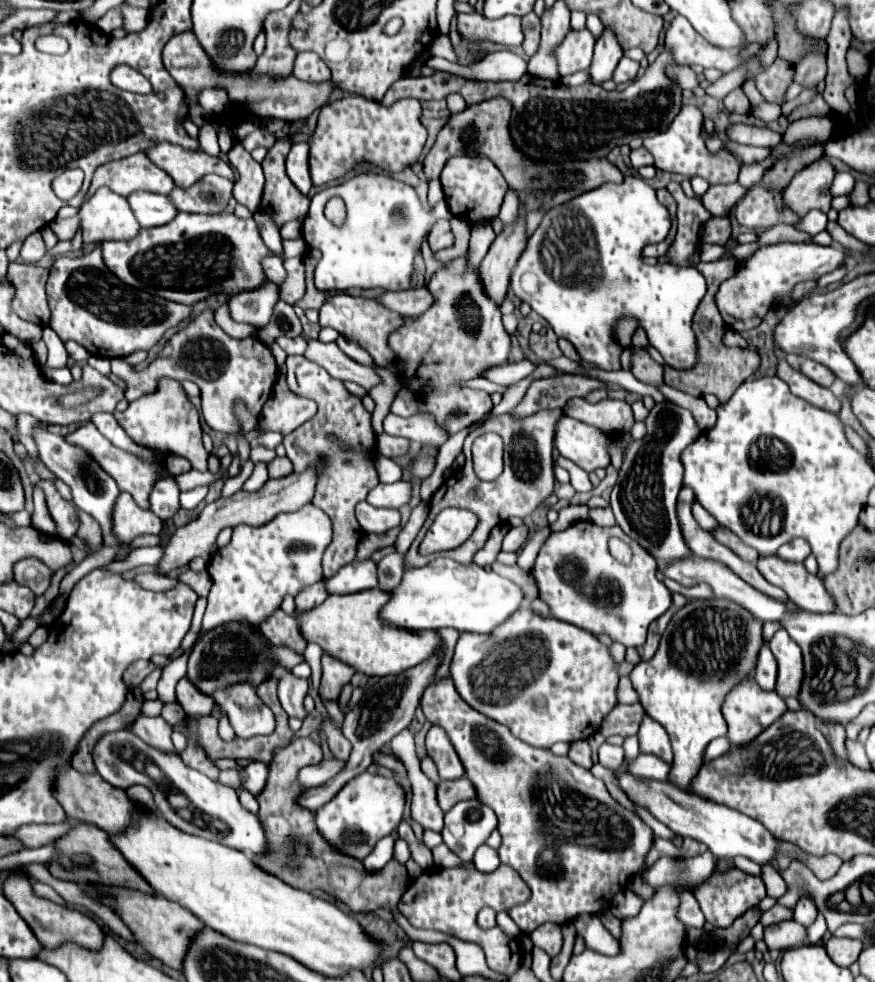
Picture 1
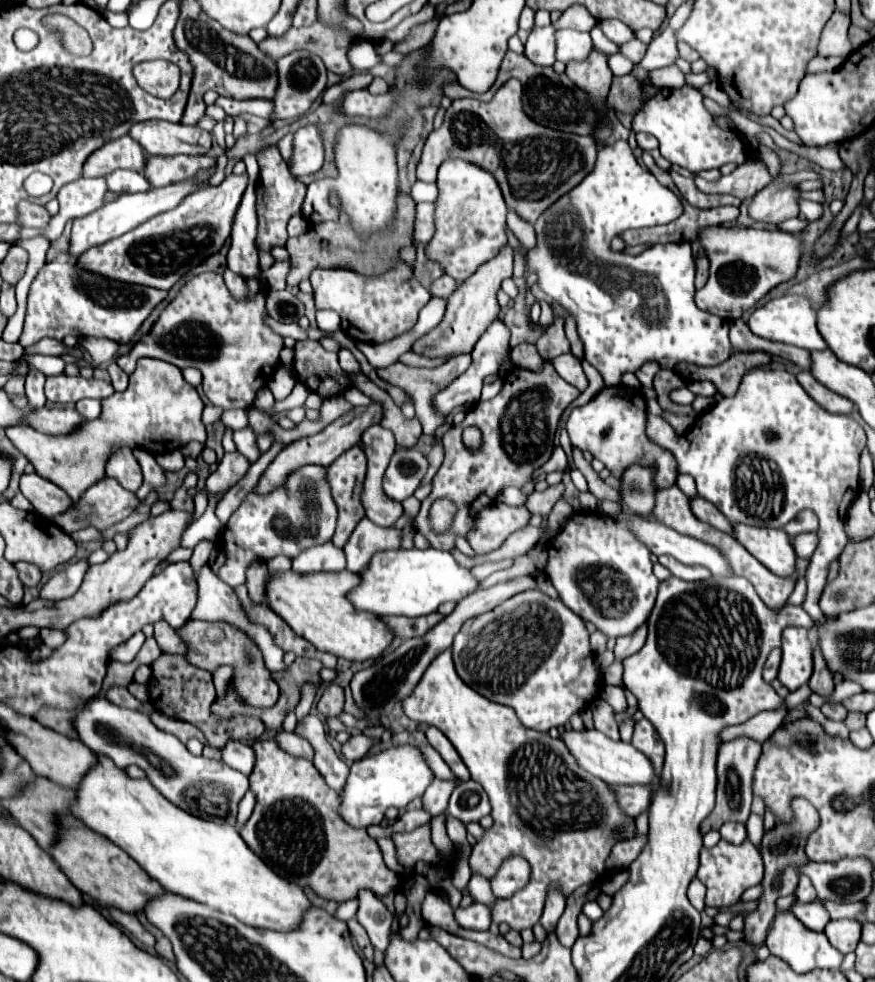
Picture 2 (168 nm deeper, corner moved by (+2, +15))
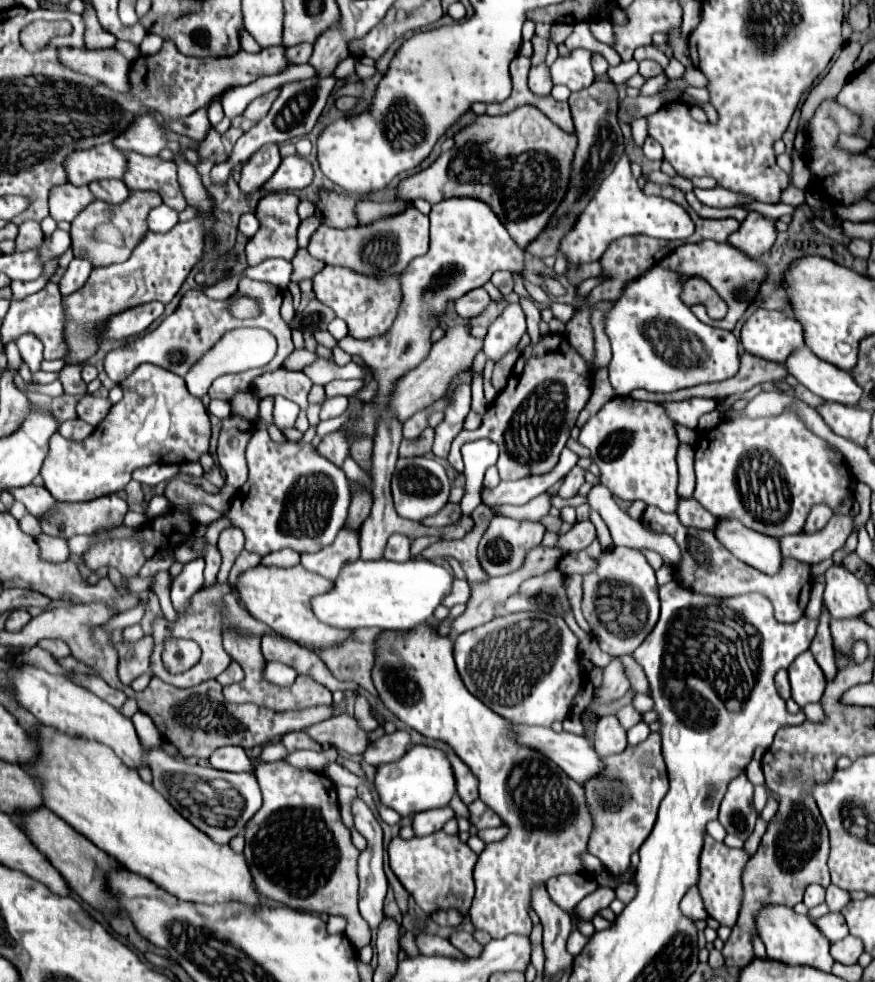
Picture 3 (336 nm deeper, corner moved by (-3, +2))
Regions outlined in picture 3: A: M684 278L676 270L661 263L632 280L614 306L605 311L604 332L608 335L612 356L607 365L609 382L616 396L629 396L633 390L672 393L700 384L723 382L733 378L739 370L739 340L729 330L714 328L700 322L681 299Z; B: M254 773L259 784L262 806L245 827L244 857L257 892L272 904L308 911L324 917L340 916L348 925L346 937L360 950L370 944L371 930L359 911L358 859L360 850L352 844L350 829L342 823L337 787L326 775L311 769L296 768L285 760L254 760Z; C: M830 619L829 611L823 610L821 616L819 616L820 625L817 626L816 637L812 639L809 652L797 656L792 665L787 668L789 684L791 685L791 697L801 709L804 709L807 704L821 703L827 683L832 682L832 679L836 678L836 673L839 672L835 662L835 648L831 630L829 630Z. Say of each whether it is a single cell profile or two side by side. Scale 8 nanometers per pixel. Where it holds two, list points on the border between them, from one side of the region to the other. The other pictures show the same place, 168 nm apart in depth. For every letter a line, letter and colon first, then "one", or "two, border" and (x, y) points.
A: one
B: one
C: two, border (810, 651), (819, 667), (827, 682)

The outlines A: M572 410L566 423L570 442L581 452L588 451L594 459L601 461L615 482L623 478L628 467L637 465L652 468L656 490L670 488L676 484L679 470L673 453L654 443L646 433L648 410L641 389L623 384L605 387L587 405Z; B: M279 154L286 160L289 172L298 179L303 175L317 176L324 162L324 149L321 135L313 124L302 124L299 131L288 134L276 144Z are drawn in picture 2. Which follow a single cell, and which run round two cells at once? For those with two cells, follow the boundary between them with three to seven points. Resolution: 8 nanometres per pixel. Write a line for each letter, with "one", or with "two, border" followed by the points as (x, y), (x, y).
A: one
B: two, border (293, 131), (291, 134), (291, 154), (287, 160)

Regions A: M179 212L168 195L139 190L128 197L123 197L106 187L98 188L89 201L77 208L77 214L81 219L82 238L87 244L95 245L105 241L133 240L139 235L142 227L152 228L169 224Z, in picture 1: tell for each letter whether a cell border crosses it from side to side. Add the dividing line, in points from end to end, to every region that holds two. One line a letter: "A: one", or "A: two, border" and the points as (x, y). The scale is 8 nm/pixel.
A: two, border (127, 197), (130, 208), (141, 227)

